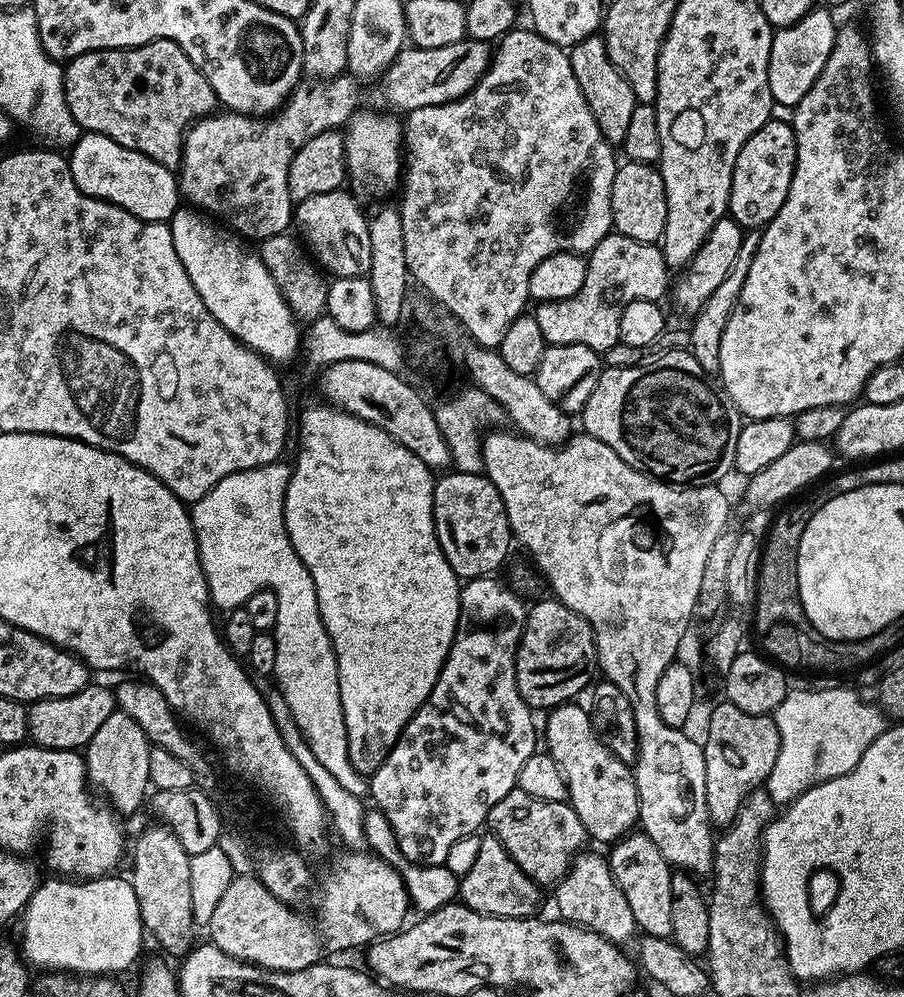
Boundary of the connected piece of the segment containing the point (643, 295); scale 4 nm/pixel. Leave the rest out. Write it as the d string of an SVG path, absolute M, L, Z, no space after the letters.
M615 230L602 238L602 242L587 253L586 259L588 269L582 290L565 300L537 303L534 315L545 345L590 346L590 350L602 354L620 343L622 310L626 310L630 302L663 301L670 288L670 269L659 246L634 242L634 238L626 238Z

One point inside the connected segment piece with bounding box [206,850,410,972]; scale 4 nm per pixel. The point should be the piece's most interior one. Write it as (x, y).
(362, 898)

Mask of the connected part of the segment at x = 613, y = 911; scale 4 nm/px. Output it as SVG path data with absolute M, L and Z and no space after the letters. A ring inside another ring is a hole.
M584 850L573 860L568 873L561 878L560 883L555 885L556 908L561 917L570 924L579 924L582 928L589 928L591 932L597 932L602 938L612 941L613 944L623 945L623 940L628 940L632 935L637 935L638 929L634 922L634 913L630 910L630 902L626 902L626 894L618 890L618 882L610 870L607 859L596 852Z

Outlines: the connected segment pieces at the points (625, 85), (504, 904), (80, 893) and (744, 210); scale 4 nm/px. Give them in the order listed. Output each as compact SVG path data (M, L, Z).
M603 35L582 38L568 52L570 66L574 70L574 78L578 78L578 86L586 98L586 106L590 106L590 114L594 114L594 122L598 122L598 130L613 146L623 145L630 118L634 115L634 90L630 90L630 82L622 78L618 66L610 62L610 54L606 50Z
M491 834L484 835L479 837L480 845L476 848L476 857L473 858L472 865L459 877L459 903L487 916L519 920L535 917L539 913L536 911L540 908L541 885L534 883L517 866L514 858L510 858L510 854L502 846L500 839Z
M109 874L79 882L68 878L45 879L30 898L19 921L18 948L25 961L33 969L46 968L44 970L49 973L79 974L81 977L103 977L105 974L126 971L139 958L146 931L131 883L127 879L119 880L118 877L119 875Z
M770 119L764 123L754 135L742 146L742 154L738 154L738 162L734 162L734 178L730 186L730 202L728 203L728 216L737 220L745 230L760 230L769 224L782 210L782 202L786 202L786 194L790 190L790 182L796 165L796 135L791 123Z

